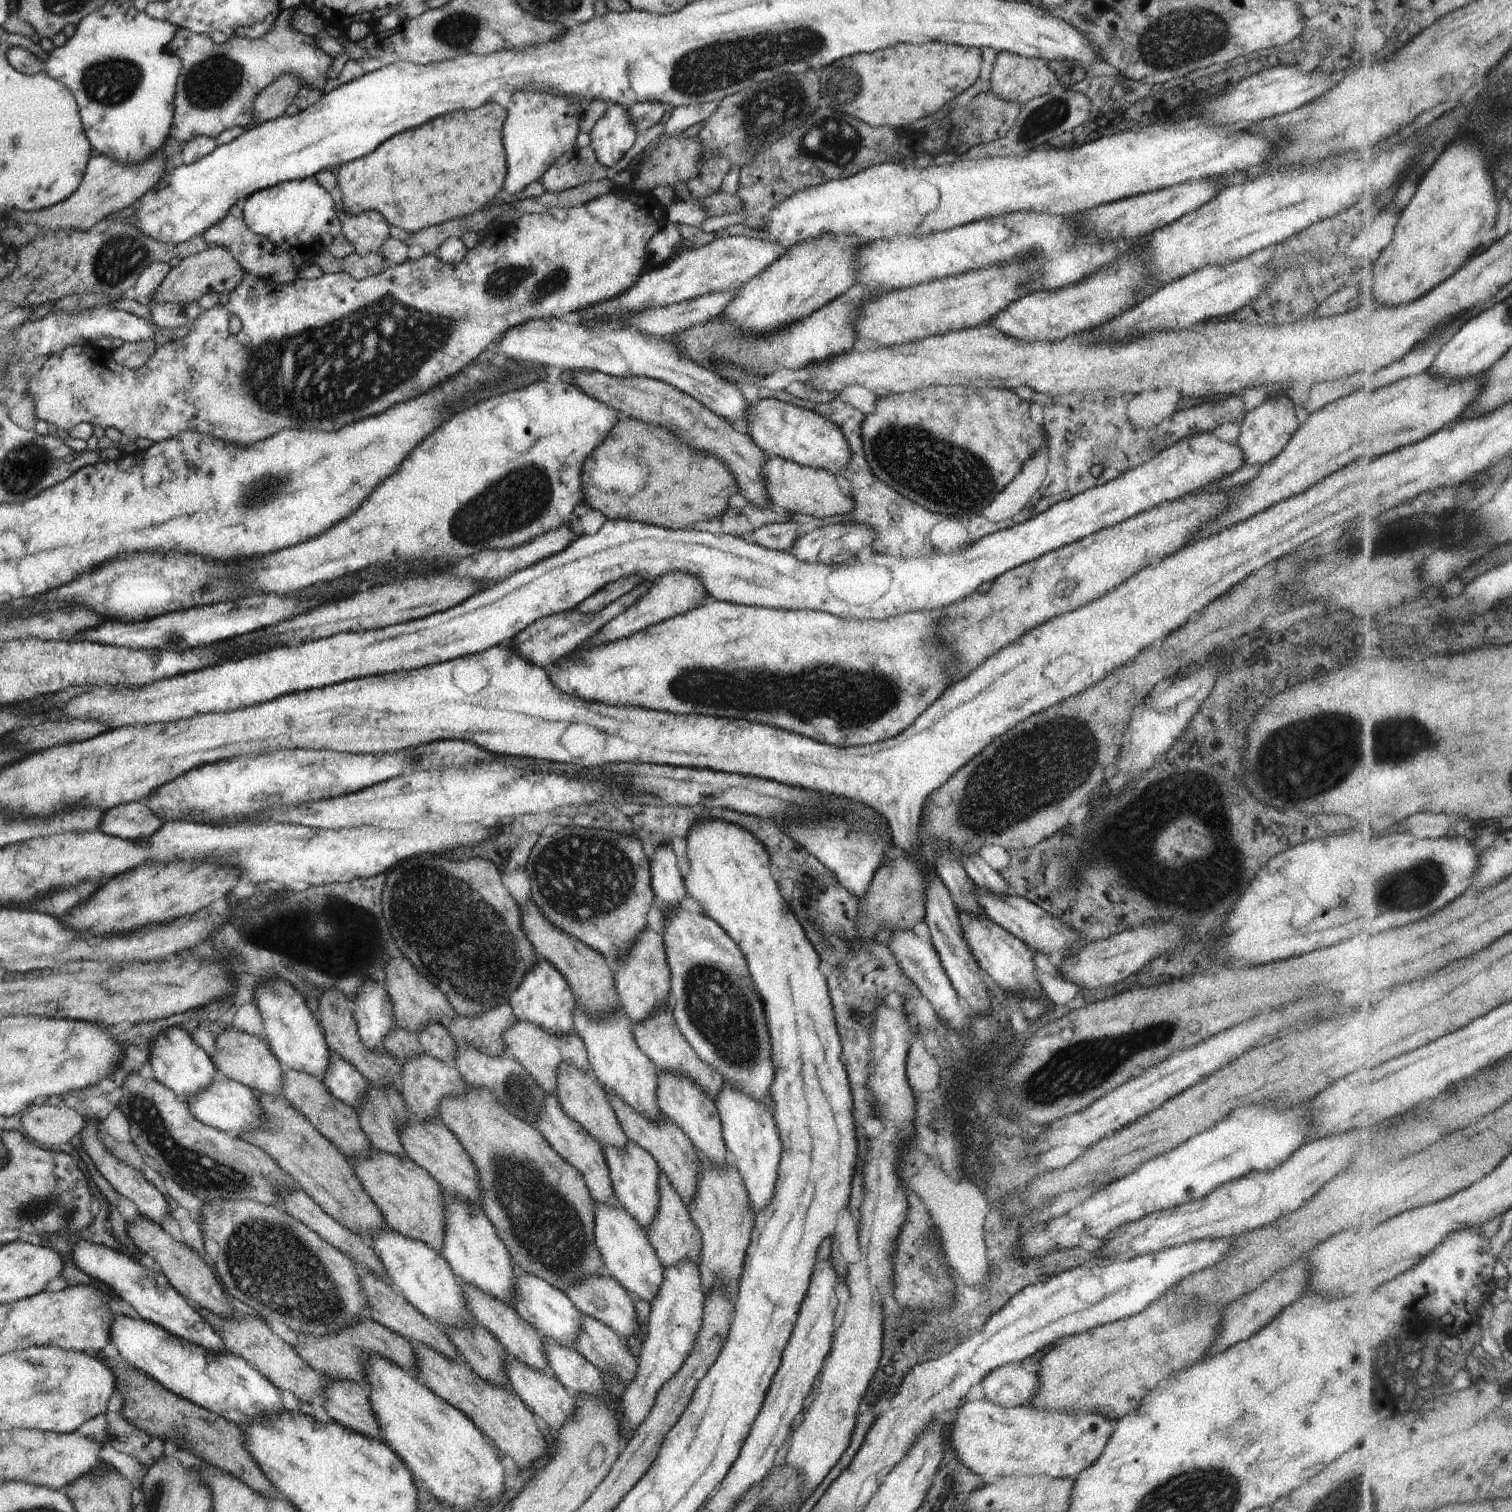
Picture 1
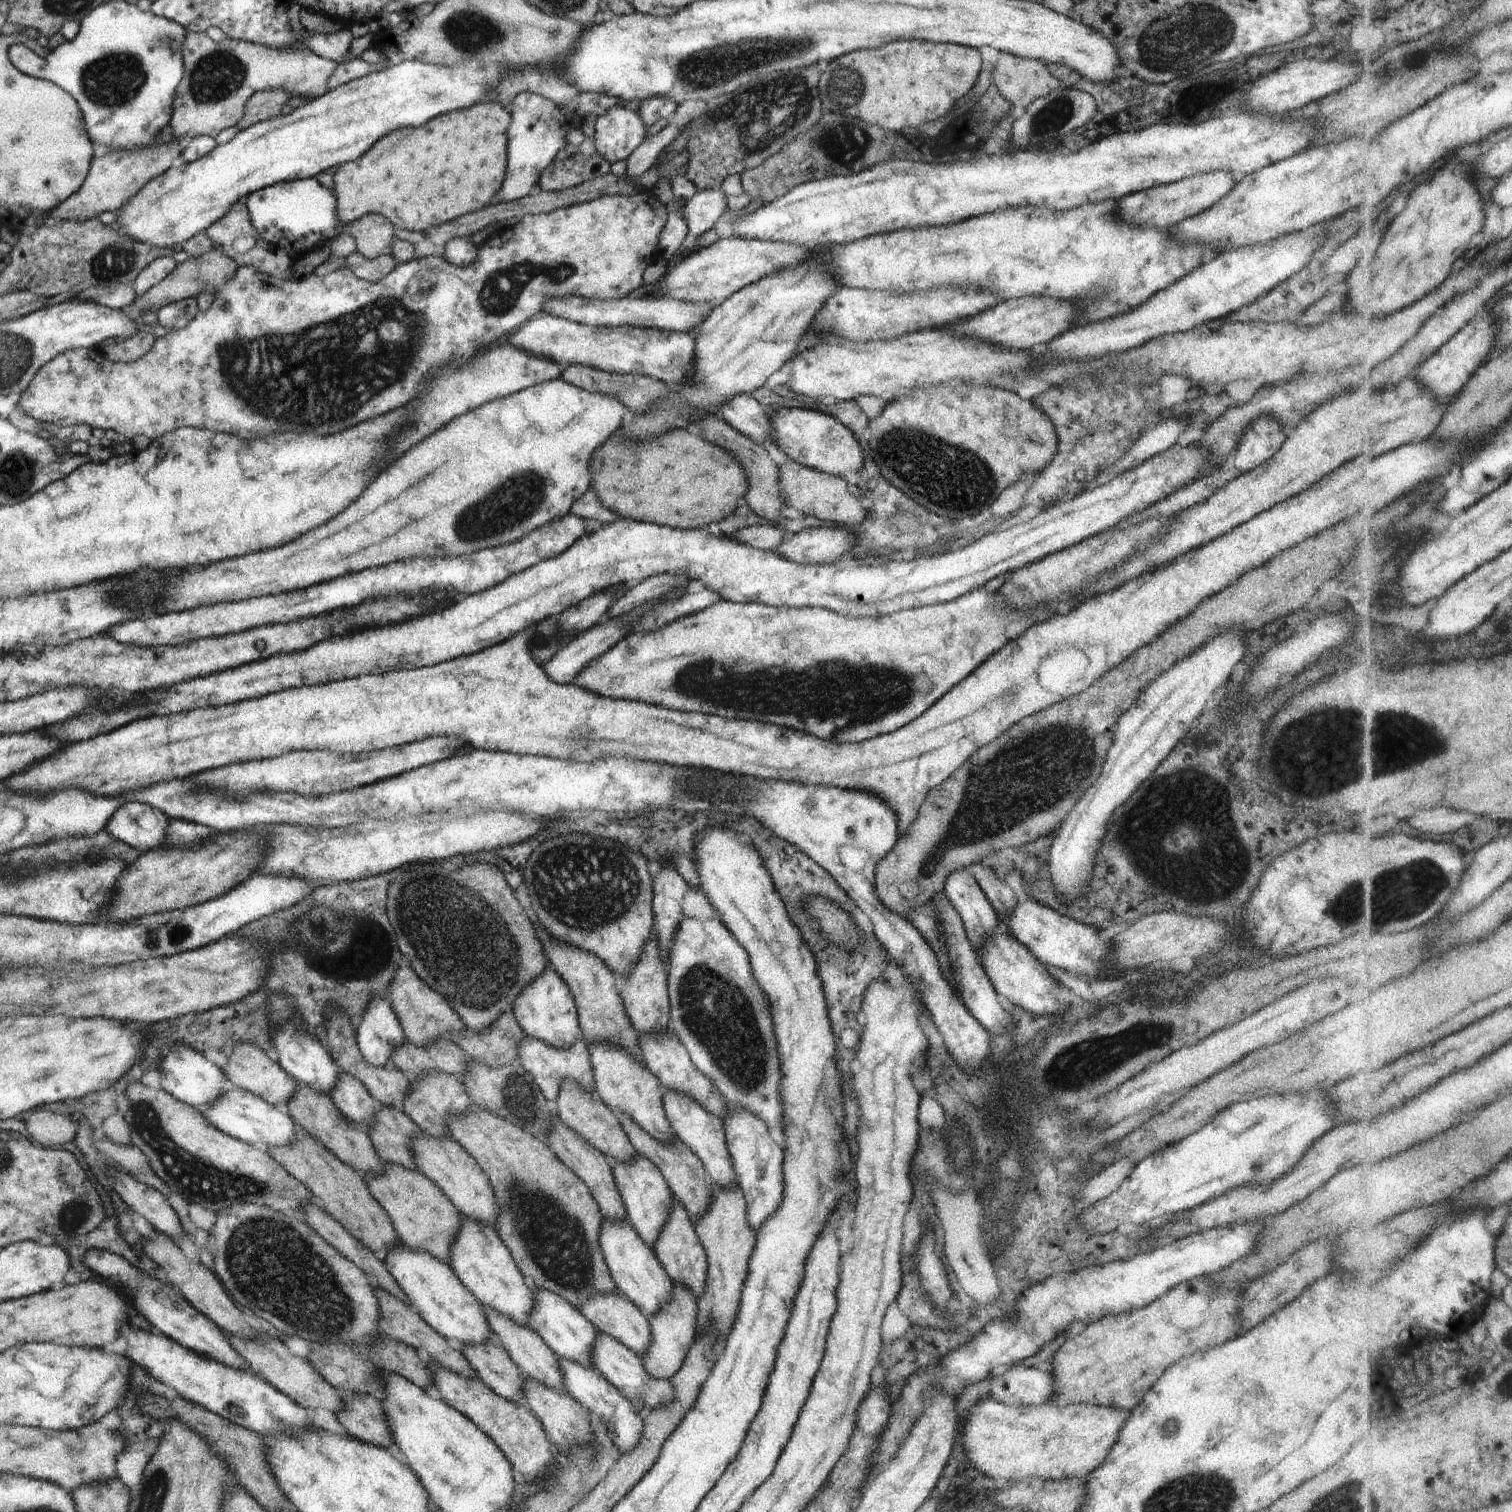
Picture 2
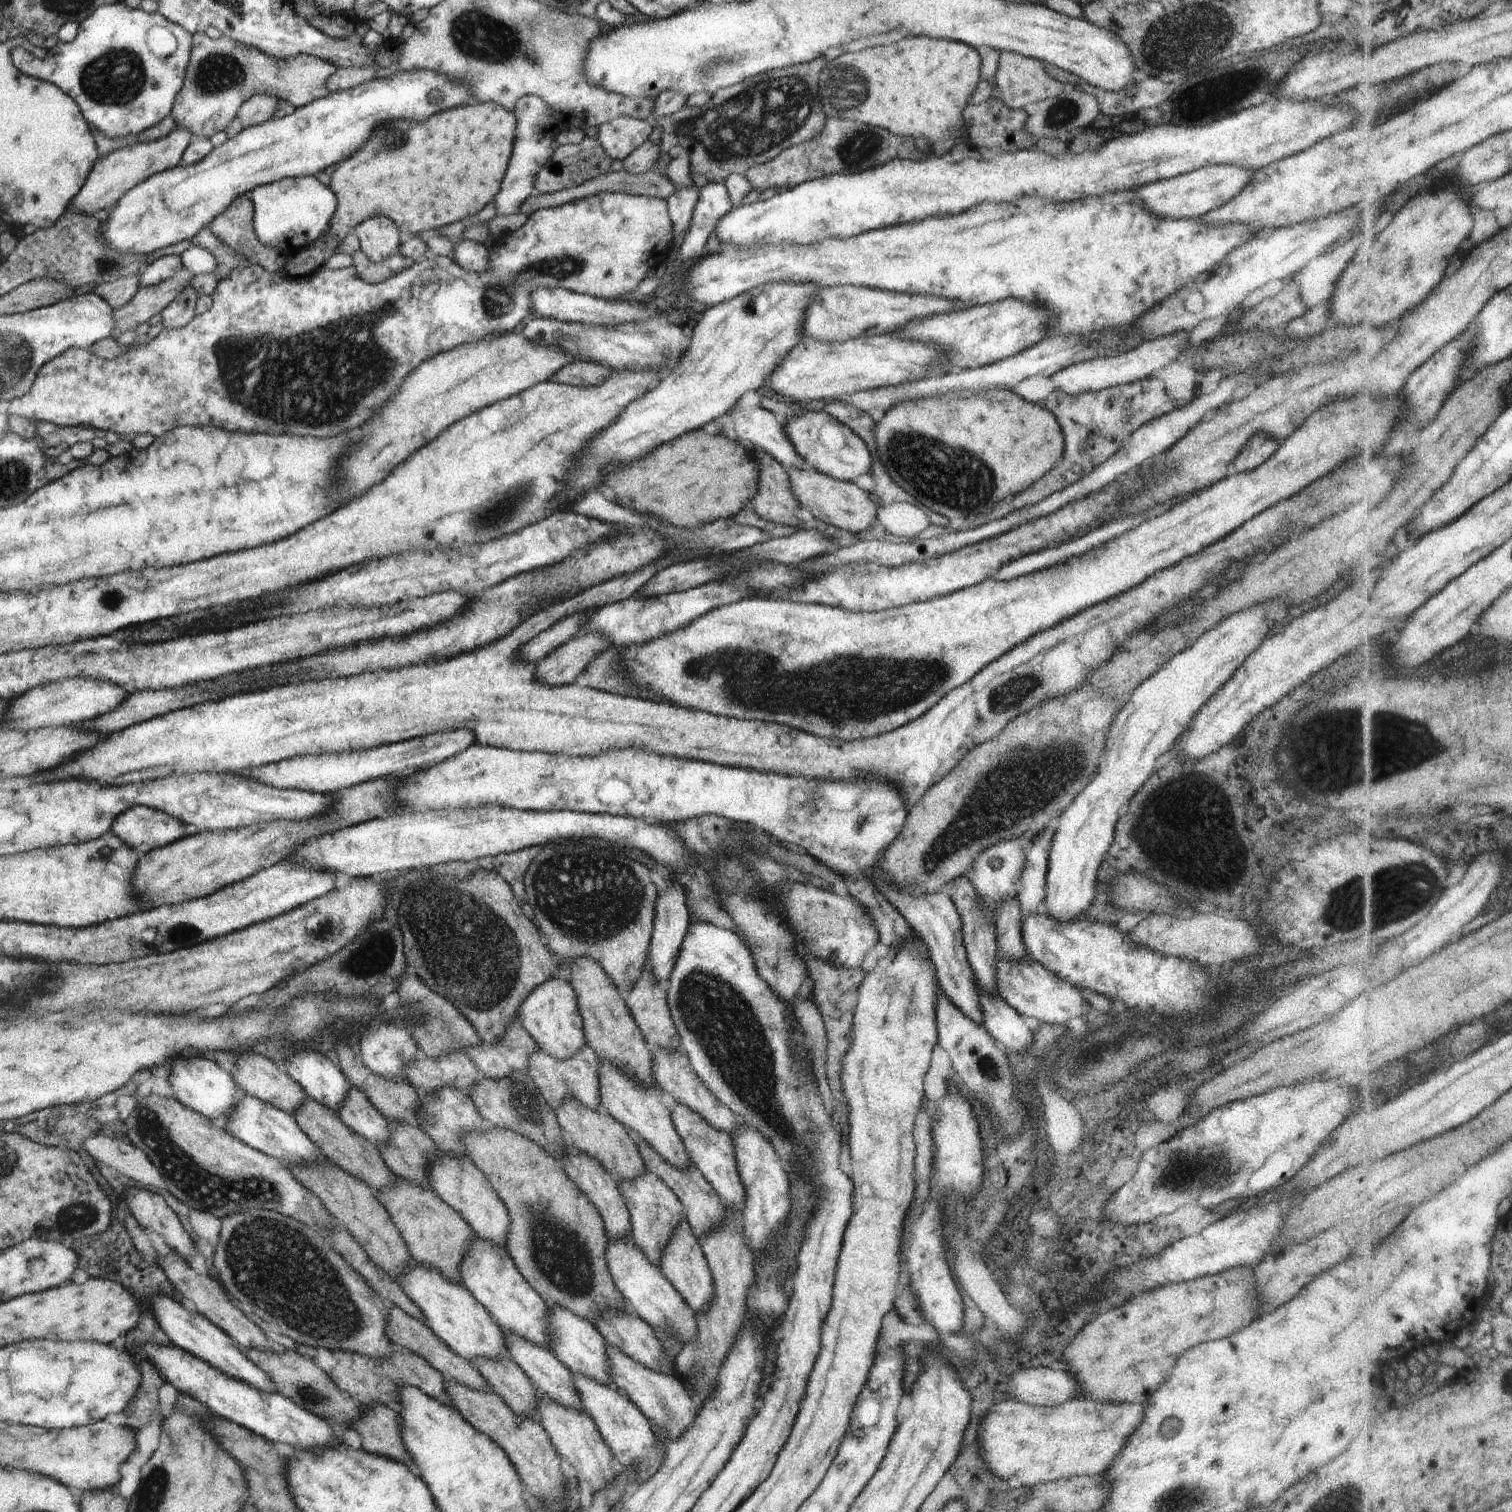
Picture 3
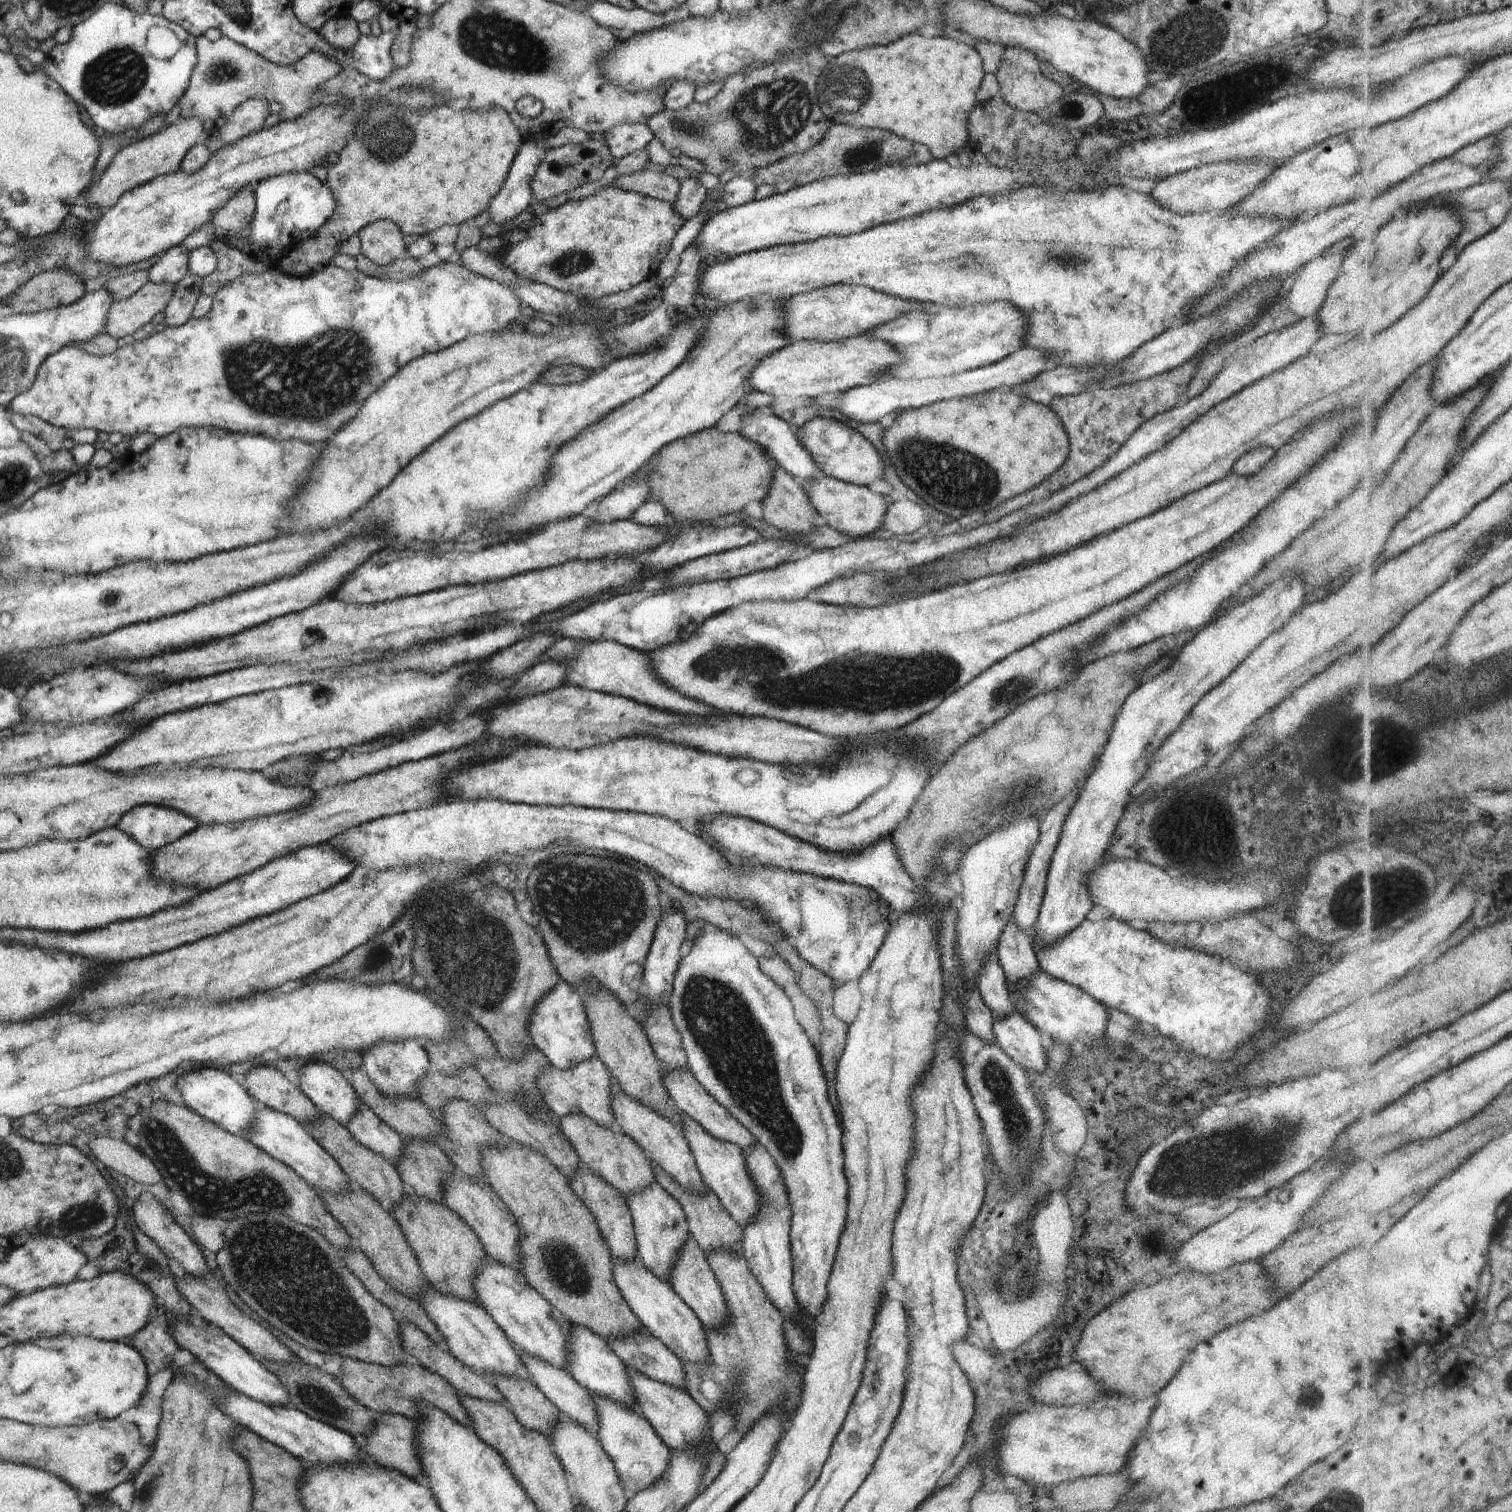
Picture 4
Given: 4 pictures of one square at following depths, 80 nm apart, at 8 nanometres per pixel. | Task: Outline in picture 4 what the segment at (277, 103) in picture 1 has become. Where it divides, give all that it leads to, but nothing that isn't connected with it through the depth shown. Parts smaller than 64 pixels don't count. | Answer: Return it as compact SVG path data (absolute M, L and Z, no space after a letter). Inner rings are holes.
M249 99L241 103L227 118L226 123L215 132L224 146L236 144L236 140L263 129L264 120L270 114L268 103L264 99Z

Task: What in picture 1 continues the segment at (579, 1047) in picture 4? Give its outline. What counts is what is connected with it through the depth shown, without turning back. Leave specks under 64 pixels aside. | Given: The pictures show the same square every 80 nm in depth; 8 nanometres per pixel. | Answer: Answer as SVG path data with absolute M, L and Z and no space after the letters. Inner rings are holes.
M539 956L535 965L532 965L517 989L510 995L508 1003L513 1008L517 1020L536 1023L549 1033L563 1035L575 1030L573 1021L575 1000L571 986L566 982L564 975L560 974L552 963Z

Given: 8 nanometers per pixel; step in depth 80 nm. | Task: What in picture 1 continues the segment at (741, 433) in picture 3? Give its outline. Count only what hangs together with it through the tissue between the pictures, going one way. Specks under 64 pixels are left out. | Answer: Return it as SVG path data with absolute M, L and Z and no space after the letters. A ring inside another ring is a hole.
M540 318L510 328L497 341L500 353L516 362L537 363L545 366L587 371L597 371L616 377L651 377L666 382L688 396L692 396L714 414L736 424L746 424L746 410L752 406L740 388L726 382L718 374L703 368L680 354L676 340L650 334L632 334L628 327L612 326L607 323L582 325L571 319Z

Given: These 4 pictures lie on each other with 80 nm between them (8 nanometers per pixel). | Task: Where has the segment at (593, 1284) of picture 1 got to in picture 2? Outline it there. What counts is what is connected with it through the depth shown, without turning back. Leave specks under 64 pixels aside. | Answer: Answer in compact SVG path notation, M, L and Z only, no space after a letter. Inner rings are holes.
M596 1294L580 1306L579 1312L598 1331L612 1336L637 1355L646 1352L652 1336L648 1316L623 1295Z

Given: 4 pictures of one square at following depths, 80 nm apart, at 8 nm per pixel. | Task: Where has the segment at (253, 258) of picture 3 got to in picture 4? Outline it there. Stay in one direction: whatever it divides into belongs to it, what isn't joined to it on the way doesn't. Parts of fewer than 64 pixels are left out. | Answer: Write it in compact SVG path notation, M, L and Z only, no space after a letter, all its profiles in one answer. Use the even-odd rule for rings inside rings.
M240 188L224 206L214 212L210 225L216 239L221 242L232 238L246 238L255 210L255 192L252 188Z

